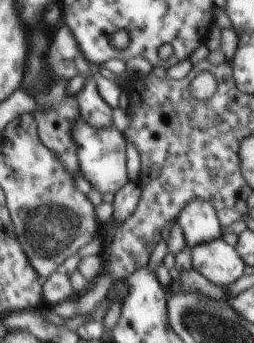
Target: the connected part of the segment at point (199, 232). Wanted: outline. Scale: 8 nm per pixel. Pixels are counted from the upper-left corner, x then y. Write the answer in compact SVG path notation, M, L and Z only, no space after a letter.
M201 198L190 200L175 221L183 228L186 243L192 248L222 236L216 208Z

